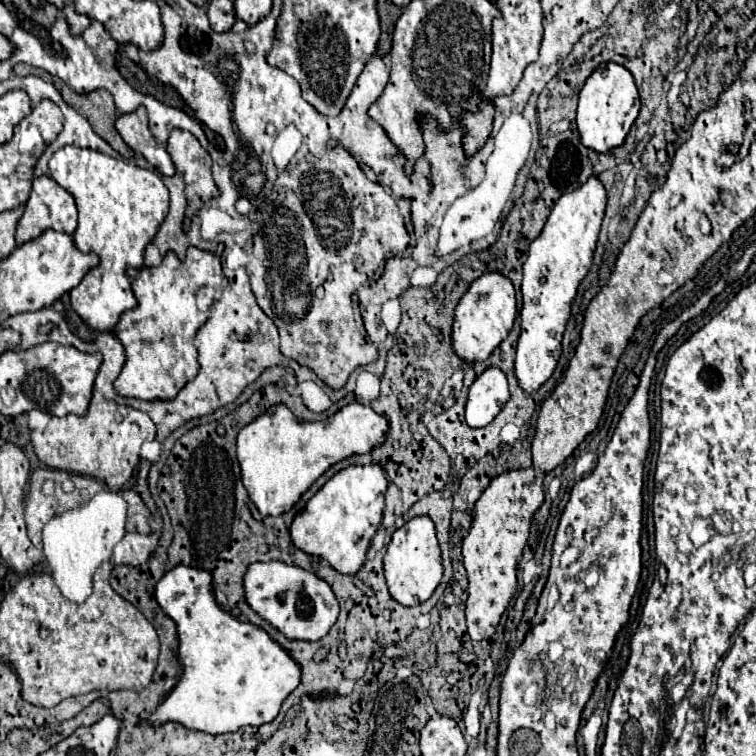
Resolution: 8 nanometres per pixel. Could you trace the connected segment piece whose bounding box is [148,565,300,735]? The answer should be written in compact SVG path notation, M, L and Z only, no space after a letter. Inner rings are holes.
M178 565L156 583L154 597L164 615L176 623L176 659L182 675L150 715L148 725L156 727L172 721L188 729L218 735L238 731L246 725L270 723L278 715L282 701L298 687L300 665L266 631L248 621L234 619L216 603L208 571ZM174 593L180 593L180 599L174 599Z

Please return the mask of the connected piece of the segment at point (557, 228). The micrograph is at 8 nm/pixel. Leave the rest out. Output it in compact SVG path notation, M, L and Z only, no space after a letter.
M592 175L582 187L558 199L542 233L530 243L522 281L522 333L514 361L516 377L524 391L538 391L558 365L560 343L570 317L572 299L592 265L606 203L608 197L604 185L596 175Z

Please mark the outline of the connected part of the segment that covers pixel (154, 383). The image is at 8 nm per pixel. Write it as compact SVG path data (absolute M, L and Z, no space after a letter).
M190 247L184 261L180 261L174 251L168 251L162 265L138 269L132 279L138 305L136 309L126 311L114 327L114 333L126 351L126 365L114 381L116 393L144 401L174 399L200 369L192 341L210 313L198 309L196 289L212 287L222 291L226 285L220 257L196 247Z

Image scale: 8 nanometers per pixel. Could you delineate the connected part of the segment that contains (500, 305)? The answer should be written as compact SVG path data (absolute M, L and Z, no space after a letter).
M484 273L478 277L456 307L452 325L452 339L456 353L468 361L484 361L508 337L516 319L516 291L508 277L502 273Z

